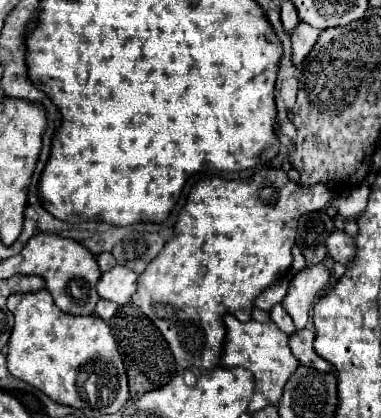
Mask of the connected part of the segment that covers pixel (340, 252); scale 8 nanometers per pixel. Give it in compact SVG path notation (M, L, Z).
M336 229L328 239L326 239L326 249L330 253L330 257L334 261L340 261L340 263L348 263L352 259L352 255L356 253L354 249L354 239L350 235L346 235L344 231Z

